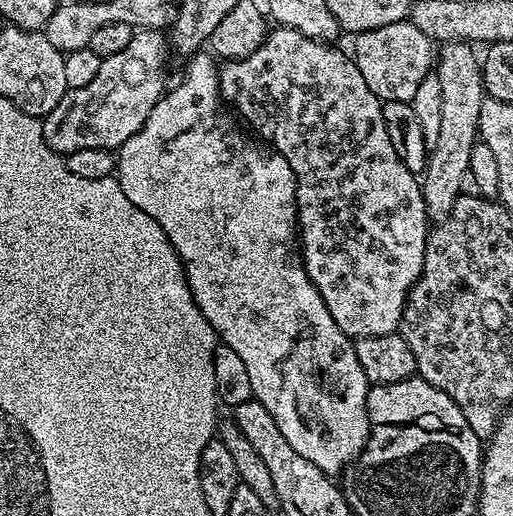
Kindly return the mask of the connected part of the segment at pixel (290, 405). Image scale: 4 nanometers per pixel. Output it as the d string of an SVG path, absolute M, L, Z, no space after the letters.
M205 51L192 54L188 61L189 66L185 69L185 78L174 89L172 86L159 98L151 115L147 115L143 127L135 131L135 135L131 135L131 139L127 139L127 143L123 143L120 149L116 150L115 180L121 184L121 196L131 199L131 203L135 203L139 211L151 215L151 219L155 219L155 223L163 227L171 247L175 247L179 255L181 266L185 268L185 278L199 311L205 316L207 323L211 323L220 344L231 347L231 350L243 359L244 366L247 367L248 378L251 379L253 397L259 403L263 403L267 411L271 411L271 419L275 419L279 431L283 431L283 439L287 439L287 443L291 443L291 447L295 447L295 451L303 455L303 459L315 463L315 467L319 467L324 473L340 474L346 465L360 458L361 450L365 448L365 442L369 439L371 426L369 412L365 410L365 400L371 388L369 380L363 375L363 367L359 367L359 359L353 350L354 342L338 327L335 319L331 319L331 311L327 311L327 303L323 303L323 295L319 295L319 291L311 283L305 270L303 254L299 248L297 185L265 185L261 179L255 181L253 177L249 177L249 173L247 175L245 173L227 175L227 185L203 185L203 141L213 141L213 125L215 125L213 115L219 115L222 112L217 104L221 92L221 84L217 78L219 65Z

